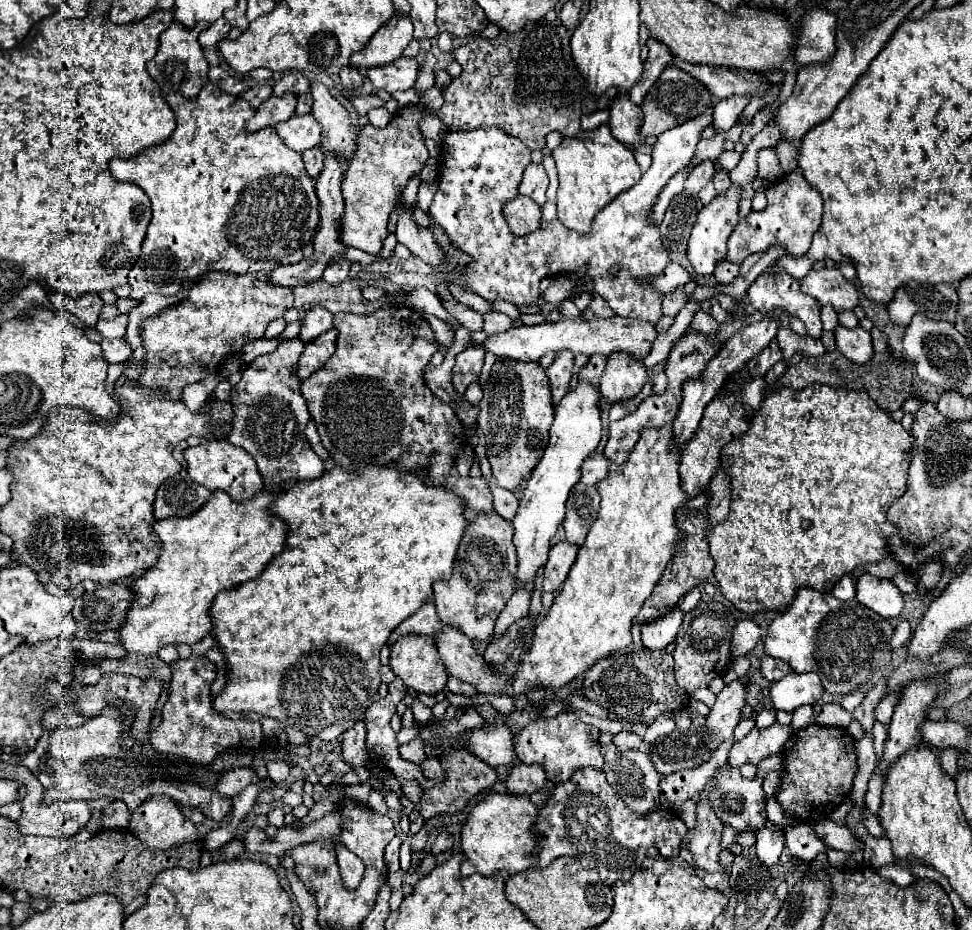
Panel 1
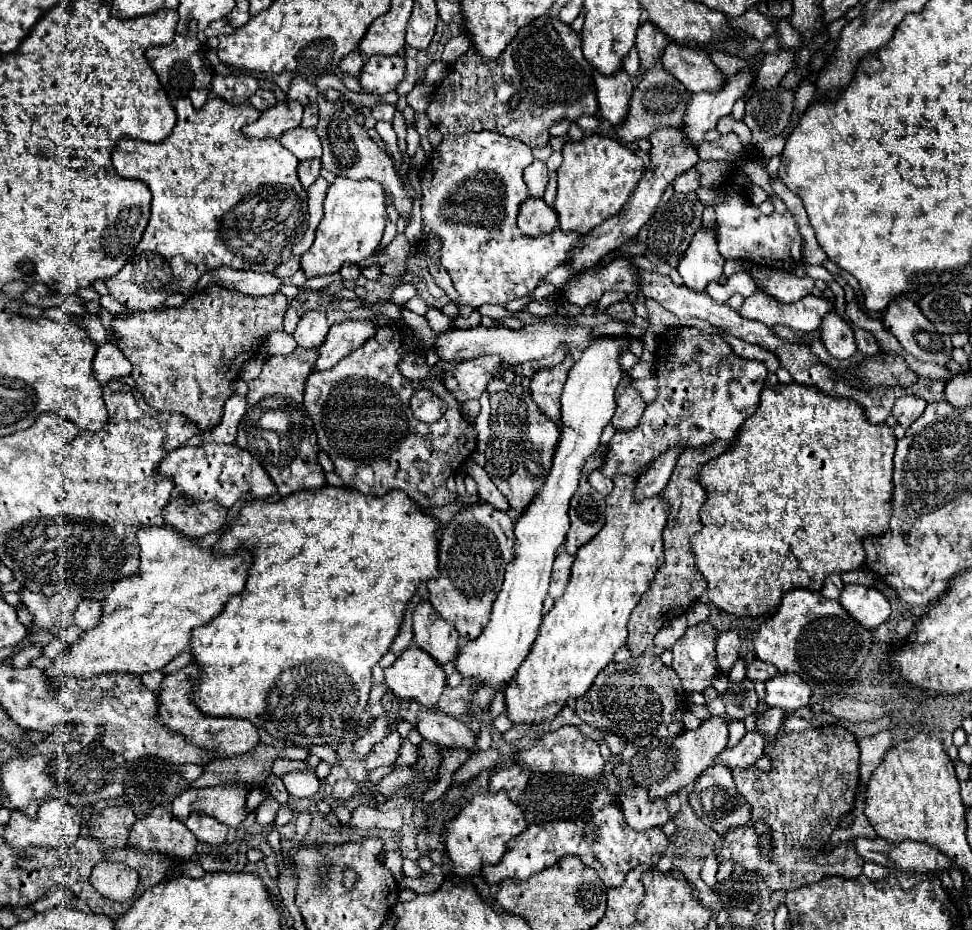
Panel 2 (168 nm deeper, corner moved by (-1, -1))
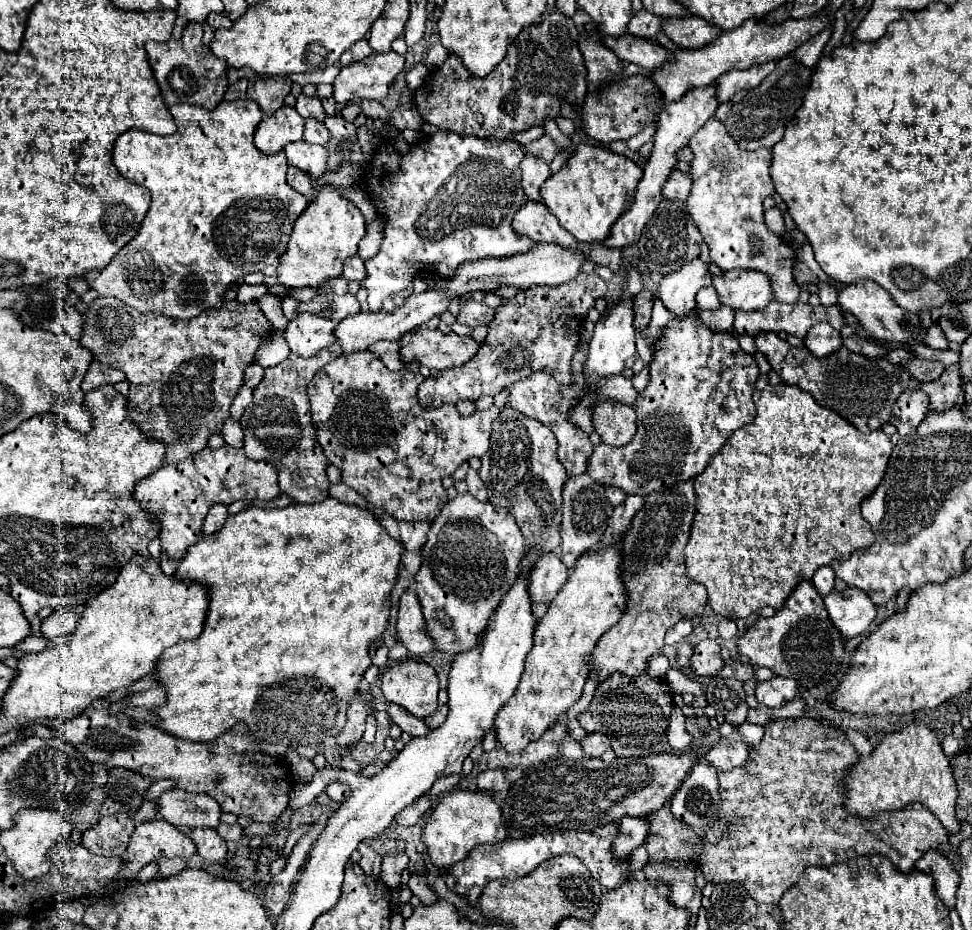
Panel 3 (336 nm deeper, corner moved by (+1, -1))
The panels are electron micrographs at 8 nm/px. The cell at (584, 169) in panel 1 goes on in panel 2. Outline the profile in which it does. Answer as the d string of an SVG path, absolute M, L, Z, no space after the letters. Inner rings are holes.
M586 135L576 143L566 141L562 153L564 163L558 169L558 197L554 209L558 213L560 229L564 229L566 233L588 233L596 225L618 215L630 193L636 189L636 183L644 175L642 159L626 145L610 137Z

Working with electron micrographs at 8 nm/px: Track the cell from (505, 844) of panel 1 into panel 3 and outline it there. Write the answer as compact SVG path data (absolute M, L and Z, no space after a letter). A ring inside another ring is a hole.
M450 791L436 805L422 829L422 841L430 855L430 863L436 867L458 863L482 843L498 843L506 839L506 827L502 825L502 815L490 793L486 791Z

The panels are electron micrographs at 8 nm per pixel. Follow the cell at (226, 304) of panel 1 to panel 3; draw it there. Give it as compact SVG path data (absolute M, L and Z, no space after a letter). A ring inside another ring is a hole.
M230 287L224 297L224 307L208 309L190 321L162 317L158 313L140 313L134 307L118 301L116 297L94 299L82 315L84 327L80 345L86 347L96 361L126 373L130 383L128 411L132 423L150 439L166 447L166 465L174 465L198 451L208 443L208 437L218 433L230 417L230 405L244 383L244 371L254 363L258 345L272 333L268 319L262 315L258 303L240 305L236 301L236 287Z

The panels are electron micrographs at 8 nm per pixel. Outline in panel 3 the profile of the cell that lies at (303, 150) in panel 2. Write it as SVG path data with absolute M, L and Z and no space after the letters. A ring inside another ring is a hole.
M296 141L296 143L290 143L284 149L284 153L286 153L290 165L302 169L312 179L318 179L328 171L326 169L328 151L322 145L310 145L310 143L304 143L304 141Z

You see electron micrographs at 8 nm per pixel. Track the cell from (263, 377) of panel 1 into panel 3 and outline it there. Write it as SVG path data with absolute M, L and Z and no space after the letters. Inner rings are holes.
M334 343L310 359L294 357L294 353L290 353L282 365L264 369L264 379L254 389L254 401L246 407L240 419L244 429L244 453L256 461L270 461L278 469L282 493L290 495L298 503L322 503L328 497L328 459L316 439L306 387L318 369L340 355L342 347Z

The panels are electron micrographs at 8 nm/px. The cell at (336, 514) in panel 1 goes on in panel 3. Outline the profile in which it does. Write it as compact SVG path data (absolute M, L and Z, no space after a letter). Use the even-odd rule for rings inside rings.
M328 497L318 505L294 503L284 509L258 509L258 507L244 509L238 515L230 515L218 533L204 535L198 543L190 545L174 575L176 579L190 579L208 587L210 601L200 637L194 641L182 641L174 649L166 649L166 653L162 653L156 661L154 677L166 689L166 703L154 709L154 715L158 717L158 727L180 739L200 741L200 743L214 741L218 735L230 731L236 723L244 723L250 729L250 733L260 741L282 743L288 747L300 747L300 745L318 747L324 739L336 737L346 723L348 703L356 695L364 671L372 665L368 657L368 645L380 639L380 635L388 625L390 591L396 583L400 555L402 555L400 545L402 543L394 541L370 511L360 509L356 505L340 503L338 499L332 497Z

